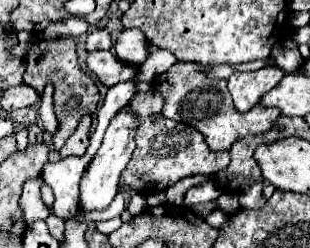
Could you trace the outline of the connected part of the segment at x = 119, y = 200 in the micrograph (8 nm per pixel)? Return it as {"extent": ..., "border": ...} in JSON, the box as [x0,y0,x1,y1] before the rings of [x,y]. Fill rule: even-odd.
{"extent":[75,193,125,222],"border":[[[117,193],[111,205],[103,211],[92,211],[92,212],[77,212],[75,216],[79,221],[85,222],[99,222],[110,220],[115,217],[119,217],[125,209],[125,200],[121,193]]]}

